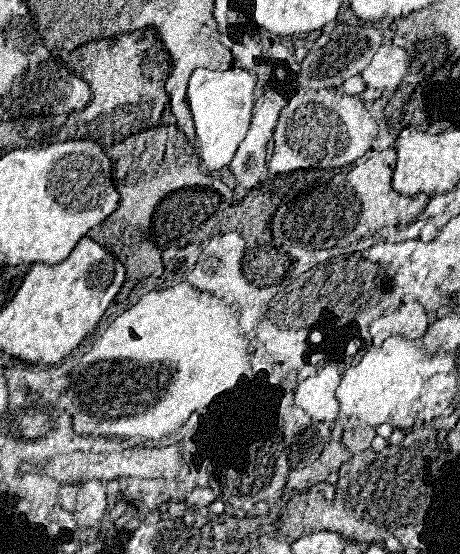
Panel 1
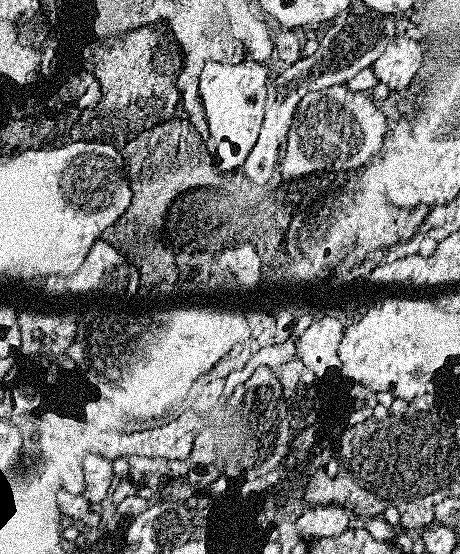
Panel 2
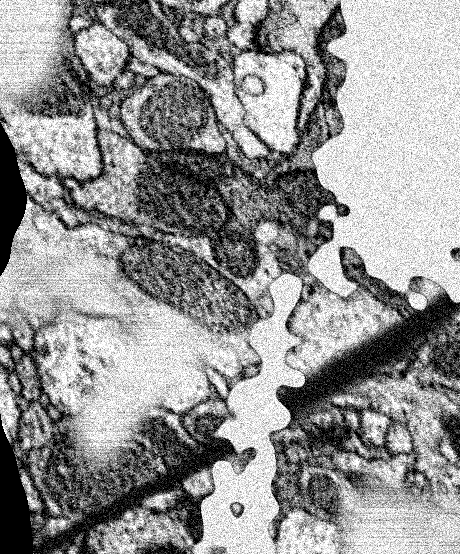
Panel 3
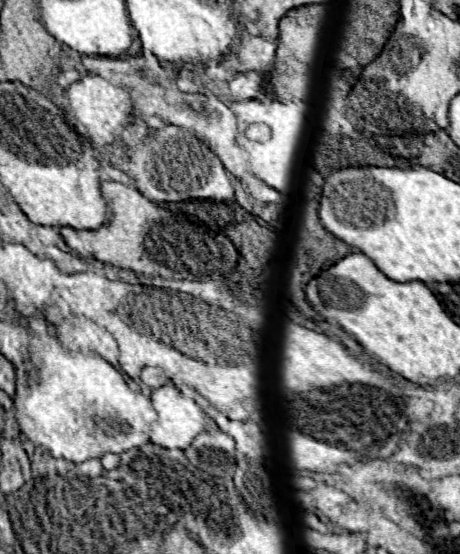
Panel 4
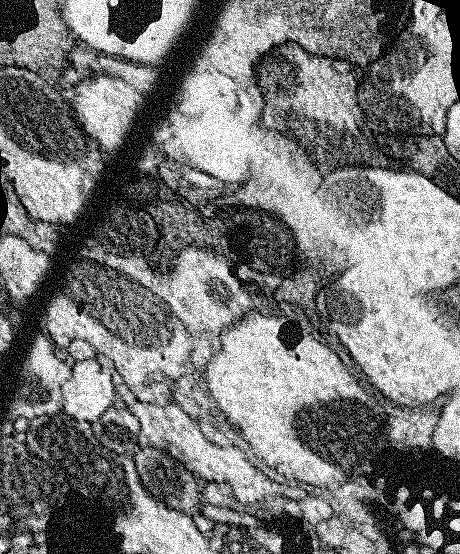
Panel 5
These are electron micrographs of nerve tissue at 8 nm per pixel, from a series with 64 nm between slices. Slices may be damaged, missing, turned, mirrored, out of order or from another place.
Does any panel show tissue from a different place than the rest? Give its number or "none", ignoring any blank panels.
none

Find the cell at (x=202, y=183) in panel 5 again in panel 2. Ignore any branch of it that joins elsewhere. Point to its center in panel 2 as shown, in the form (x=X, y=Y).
(x=355, y=44)

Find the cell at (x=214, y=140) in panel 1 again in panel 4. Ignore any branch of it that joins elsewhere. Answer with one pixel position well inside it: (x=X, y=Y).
(x=281, y=163)

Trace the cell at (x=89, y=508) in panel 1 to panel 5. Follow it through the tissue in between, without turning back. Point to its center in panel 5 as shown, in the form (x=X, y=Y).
(x=315, y=508)

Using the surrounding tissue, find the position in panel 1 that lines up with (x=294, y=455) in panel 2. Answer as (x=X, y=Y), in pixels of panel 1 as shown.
(x=292, y=484)

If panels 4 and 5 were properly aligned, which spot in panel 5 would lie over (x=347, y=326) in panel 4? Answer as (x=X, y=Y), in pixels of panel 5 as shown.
(x=344, y=340)

